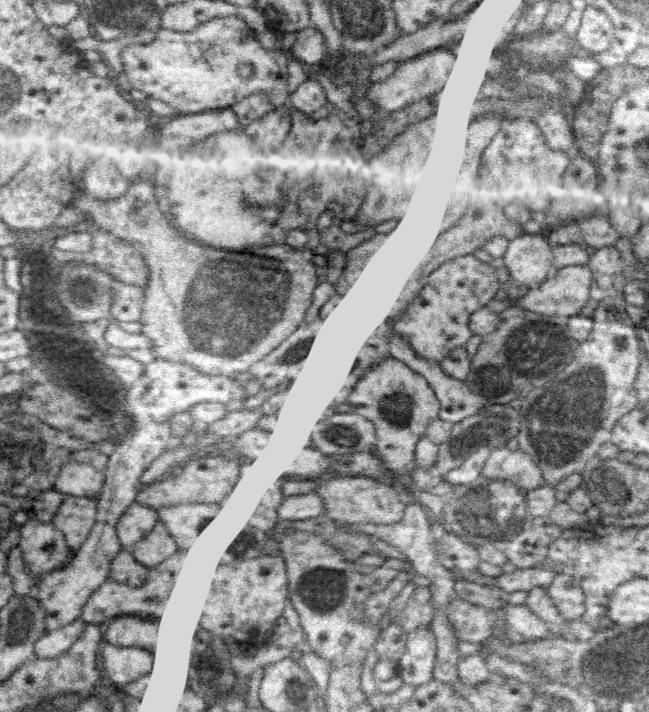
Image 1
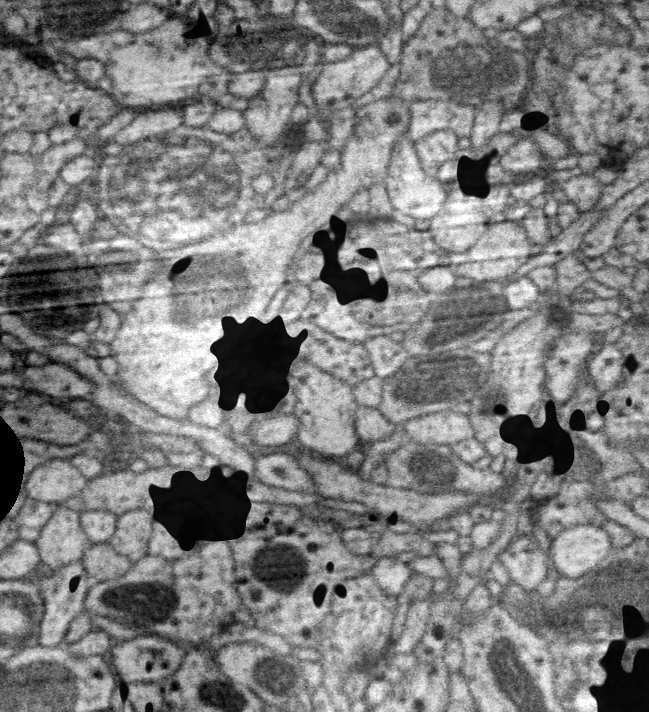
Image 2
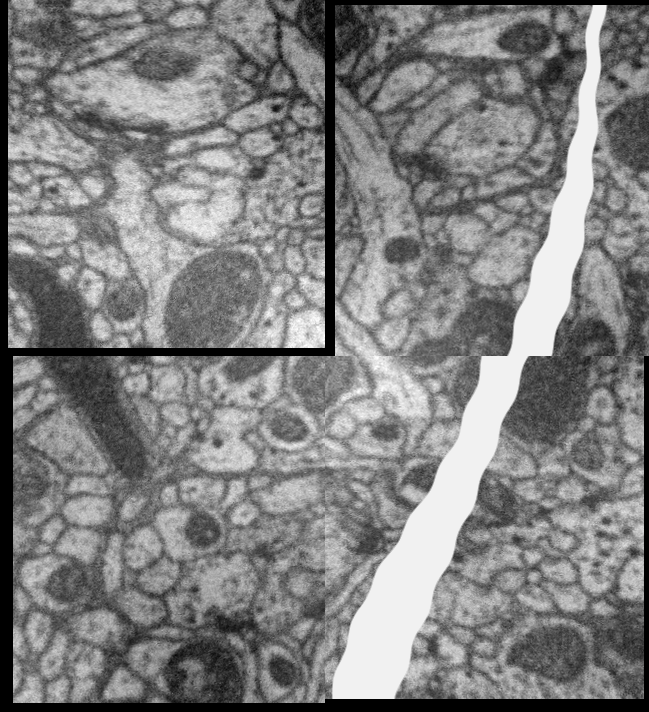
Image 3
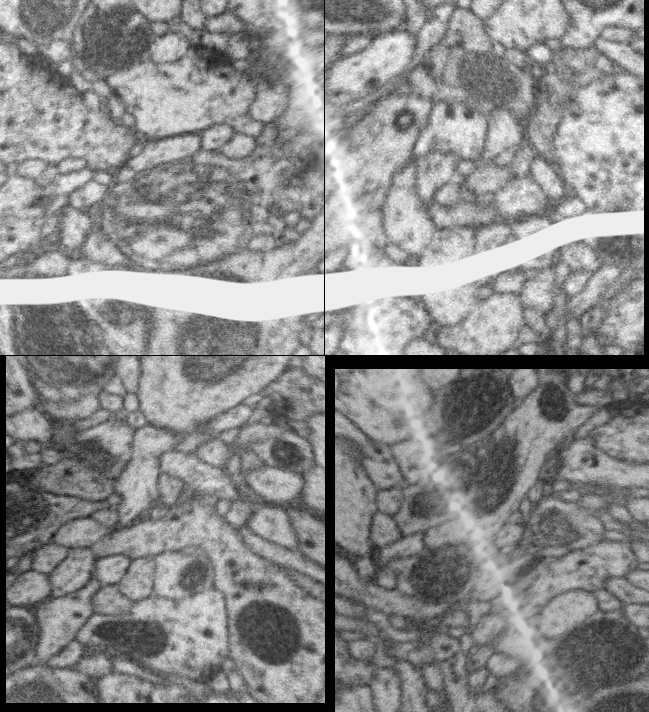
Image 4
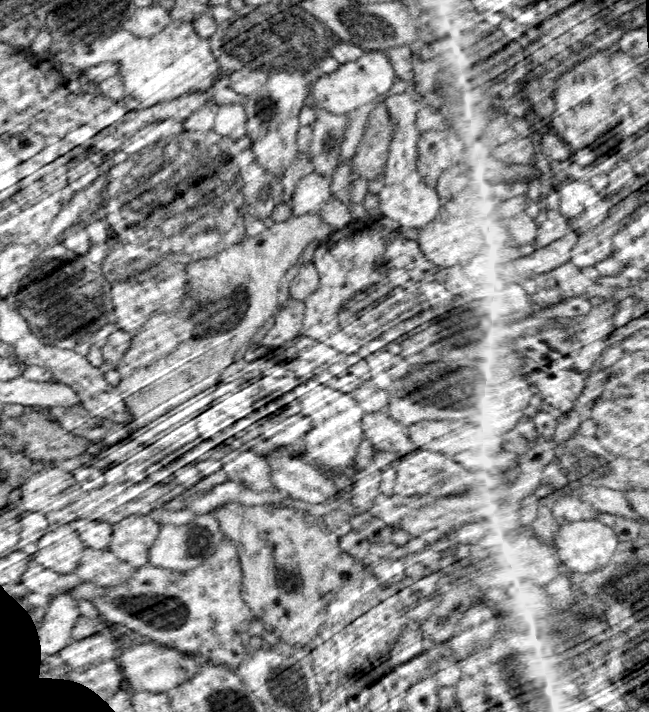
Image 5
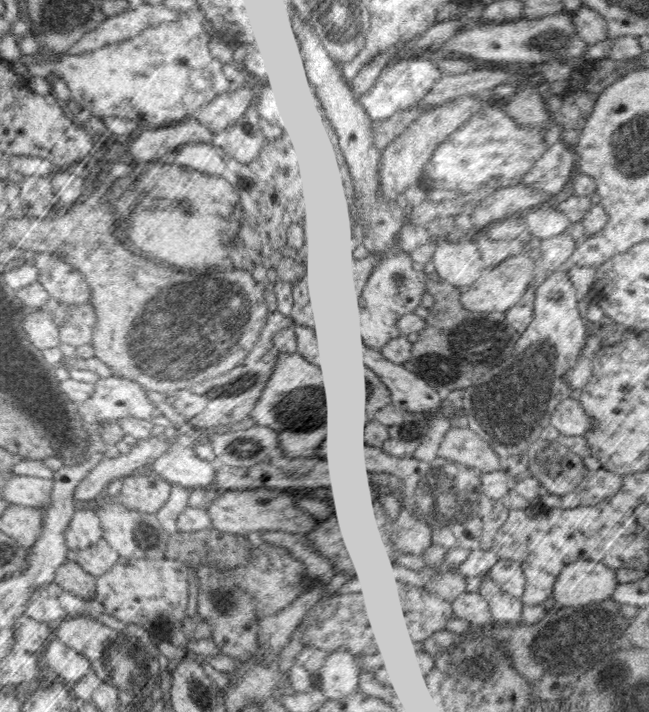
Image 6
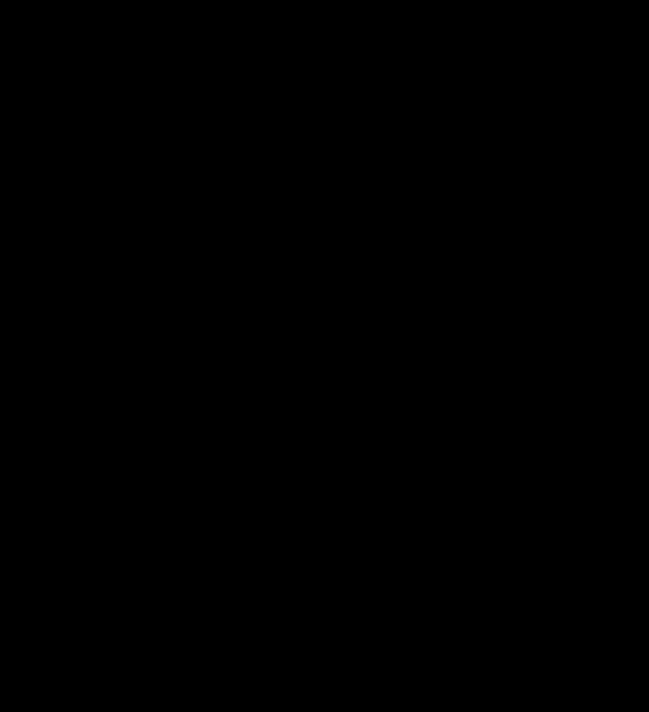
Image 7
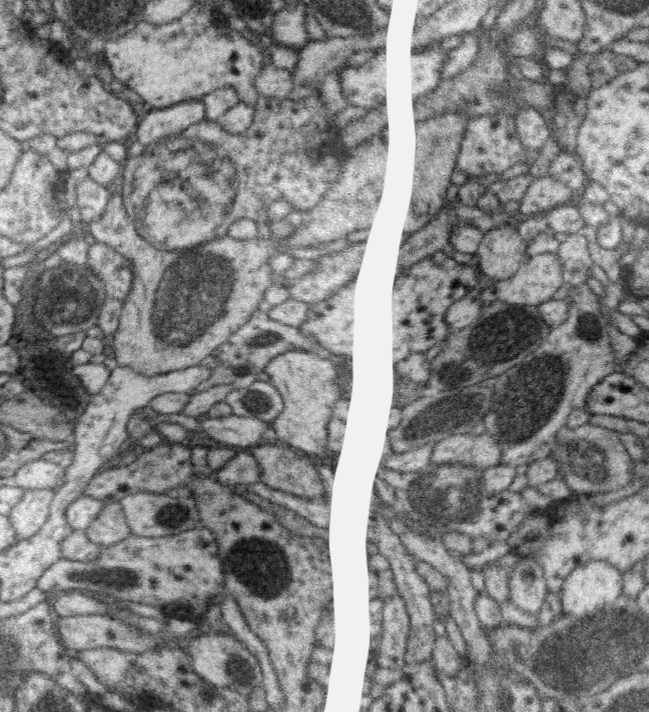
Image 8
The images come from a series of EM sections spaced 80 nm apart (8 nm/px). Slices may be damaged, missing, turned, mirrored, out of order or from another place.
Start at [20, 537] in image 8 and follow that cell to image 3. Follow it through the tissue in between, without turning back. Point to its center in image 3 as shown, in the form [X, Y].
[86, 546]

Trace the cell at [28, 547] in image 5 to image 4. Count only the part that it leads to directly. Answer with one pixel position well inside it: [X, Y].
[48, 556]

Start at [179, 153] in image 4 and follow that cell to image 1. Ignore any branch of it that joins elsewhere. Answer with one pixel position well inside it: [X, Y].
[179, 134]

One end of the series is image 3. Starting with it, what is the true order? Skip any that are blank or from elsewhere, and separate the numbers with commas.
3, 6, 1, 8, 4, 2, 5

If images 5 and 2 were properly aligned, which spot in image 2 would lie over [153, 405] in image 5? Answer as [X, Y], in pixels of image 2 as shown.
[156, 395]

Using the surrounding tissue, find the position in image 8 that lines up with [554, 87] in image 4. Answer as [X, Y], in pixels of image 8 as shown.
[582, 93]

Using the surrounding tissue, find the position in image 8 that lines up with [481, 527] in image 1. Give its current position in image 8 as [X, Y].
[435, 510]

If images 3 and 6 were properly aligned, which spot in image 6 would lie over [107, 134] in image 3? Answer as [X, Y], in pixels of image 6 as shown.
[92, 123]

